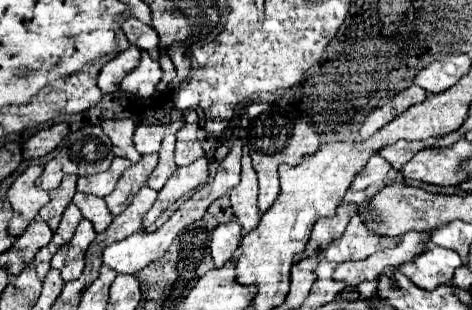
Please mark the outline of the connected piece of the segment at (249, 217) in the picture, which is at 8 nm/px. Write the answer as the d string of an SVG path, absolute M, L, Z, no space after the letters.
M243 156L241 164L243 164L241 182L235 188L231 188L229 198L233 214L241 224L241 236L245 236L259 224L261 214L257 212L257 174L253 172L251 158Z

